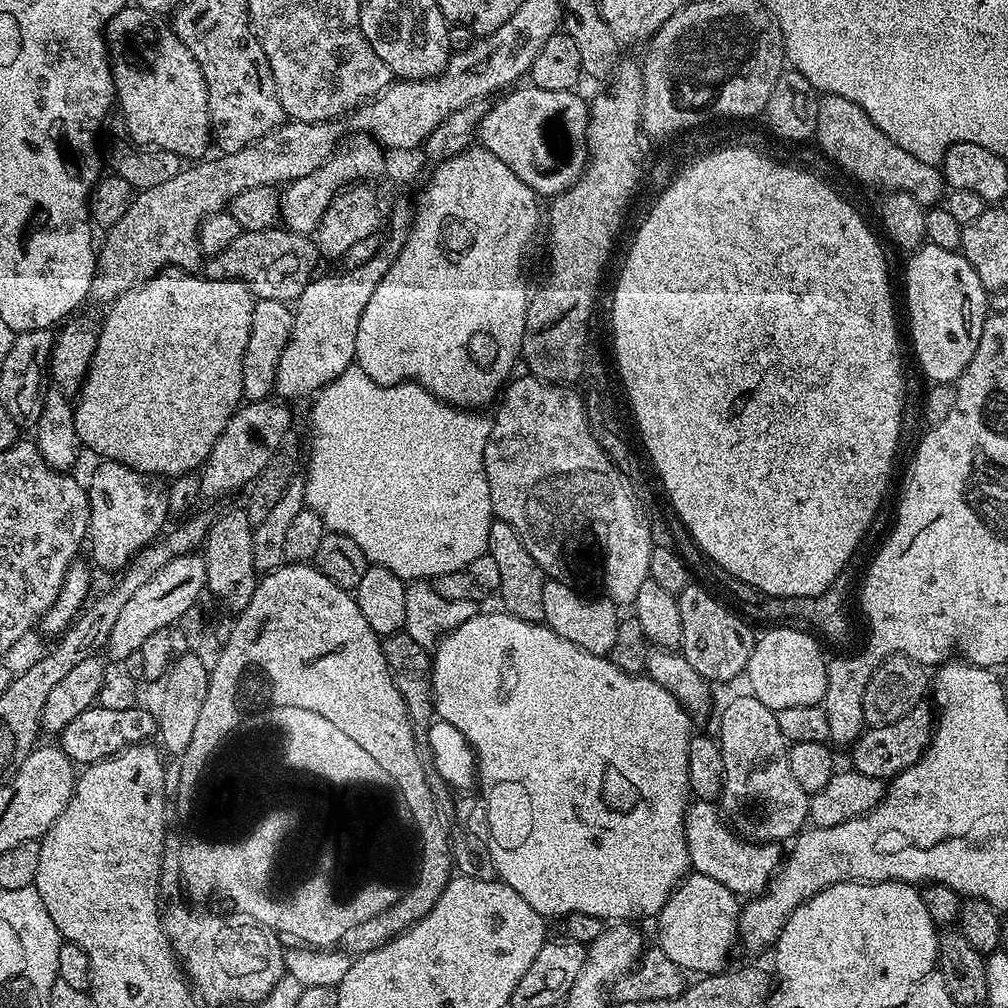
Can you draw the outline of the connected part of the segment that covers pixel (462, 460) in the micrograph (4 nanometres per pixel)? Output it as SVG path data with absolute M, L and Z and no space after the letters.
M358 366L346 369L342 375L321 388L312 402L312 445L309 448L307 445L306 448L308 476L303 477L304 503L318 514L318 518L322 518L328 532L341 532L346 534L346 538L354 538L354 542L358 542L362 554L368 559L369 565L382 566L398 574L398 578L405 582L428 580L451 572L463 572L470 566L470 562L474 562L474 558L487 553L488 535L494 517L490 502L490 486L486 482L484 455L492 422L487 415L483 416L483 411L455 408L453 404L439 400L434 393L428 392L421 384L415 382L376 384Z

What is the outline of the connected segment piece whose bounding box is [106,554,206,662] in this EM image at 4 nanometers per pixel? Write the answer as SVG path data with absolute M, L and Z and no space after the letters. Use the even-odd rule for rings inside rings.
M189 554L166 562L166 566L162 566L162 570L158 570L158 574L150 578L150 582L138 586L137 592L129 598L126 606L122 606L118 619L114 621L114 630L110 630L108 635L106 652L116 662L123 662L126 654L140 651L142 642L146 642L150 634L163 628L171 629L175 620L176 623L183 621L197 607L196 599L202 594L205 595L205 592L206 562L203 555Z

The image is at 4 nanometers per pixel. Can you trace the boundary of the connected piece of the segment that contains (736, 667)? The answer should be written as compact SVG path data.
M689 582L678 593L676 601L678 611L682 613L682 642L679 651L684 653L686 662L690 662L690 666L694 666L694 670L698 670L698 674L702 674L702 678L709 682L743 677L758 639L757 633L752 633L753 625L743 615L735 616L722 601L715 600L706 589L699 588L696 582Z

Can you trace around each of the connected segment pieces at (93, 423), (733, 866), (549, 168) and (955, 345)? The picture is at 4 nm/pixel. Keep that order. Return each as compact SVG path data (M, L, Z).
M169 267L111 301L107 305L108 313L104 316L104 324L102 320L96 334L94 358L88 367L84 385L81 386L74 400L73 420L81 445L85 449L93 448L104 460L125 464L139 472L146 472L149 476L175 478L203 469L210 450L214 450L214 442L218 442L222 430L226 430L226 422L230 422L230 418L236 413L237 408L241 407L244 400L242 358L246 354L246 342L250 342L250 322L255 305L256 300L252 291L241 280L208 280L202 274L193 274L183 268Z
M706 800L689 803L688 812L684 815L684 833L691 871L701 872L706 878L714 878L714 882L722 882L722 886L726 886L726 890L738 898L761 895L782 863L781 845L745 840L725 823L722 816L720 821L719 815L721 813L715 803Z
M535 86L520 87L513 87L506 94L509 96L496 105L493 103L480 119L479 143L493 160L506 162L506 166L510 166L510 170L514 170L514 174L518 174L518 178L522 178L522 182L526 182L537 197L560 196L580 181L586 167L582 149L588 138L589 101L583 100L576 90L567 92L542 90Z
M927 242L911 253L908 269L904 272L904 300L908 303L908 328L912 331L912 348L916 351L916 360L920 368L929 376L929 381L937 384L952 384L970 366L974 350L978 350L978 338L982 338L982 326L990 314L988 300L990 293L978 282L974 266L966 262L959 250L942 250Z

